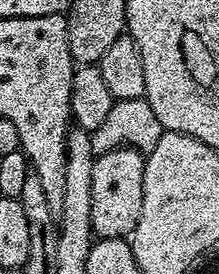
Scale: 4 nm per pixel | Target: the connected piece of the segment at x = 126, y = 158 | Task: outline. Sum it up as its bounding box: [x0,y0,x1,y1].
[92,147,146,238]

